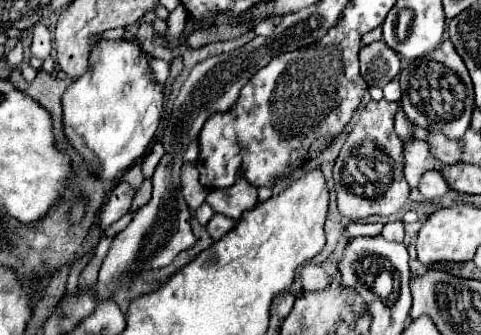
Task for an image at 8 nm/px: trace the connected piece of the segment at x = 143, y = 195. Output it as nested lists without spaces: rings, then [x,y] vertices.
[[[146,178],[144,184],[138,188],[138,194],[134,196],[134,202],[132,202],[132,212],[136,212],[138,208],[146,206],[150,202],[150,192],[152,192],[152,180]]]

